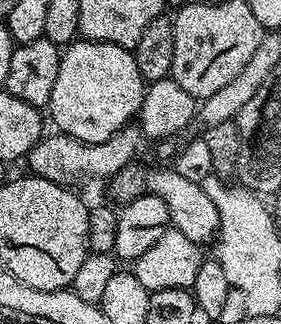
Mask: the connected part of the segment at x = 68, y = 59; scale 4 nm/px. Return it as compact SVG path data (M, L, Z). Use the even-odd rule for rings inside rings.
M80 38L59 56L57 85L53 85L49 112L62 134L81 143L101 143L138 116L144 90L145 81L128 48Z

